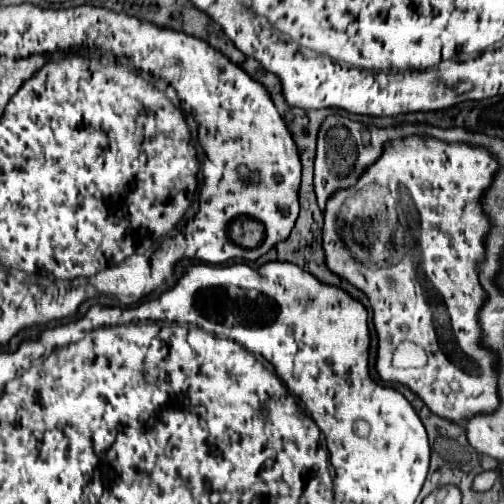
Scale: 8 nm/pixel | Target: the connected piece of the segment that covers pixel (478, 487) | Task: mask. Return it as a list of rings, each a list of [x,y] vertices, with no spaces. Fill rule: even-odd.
[[[497,470],[481,472],[481,474],[479,474],[479,476],[475,476],[475,480],[473,480],[473,490],[475,490],[475,492],[487,492],[487,490],[495,484],[497,476],[499,476],[499,472],[497,472]]]

